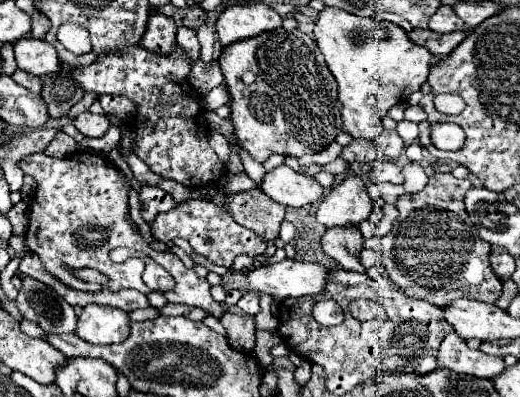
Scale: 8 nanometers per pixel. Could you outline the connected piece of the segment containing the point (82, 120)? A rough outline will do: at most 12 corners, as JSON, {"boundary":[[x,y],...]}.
{"boundary":[[85,111],[75,127],[85,137],[103,137],[109,131],[105,115]]}

